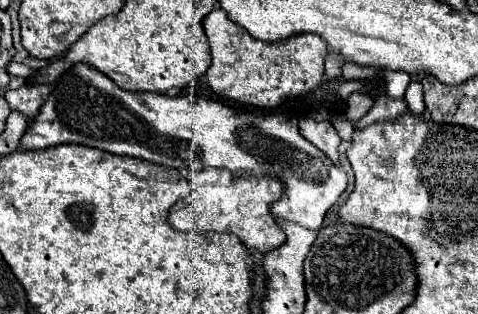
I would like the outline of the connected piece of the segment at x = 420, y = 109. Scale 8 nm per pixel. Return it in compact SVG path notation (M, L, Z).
M410 81L410 85L406 87L406 101L408 101L408 109L414 115L422 115L424 113L424 99L422 99L422 85L418 81Z

